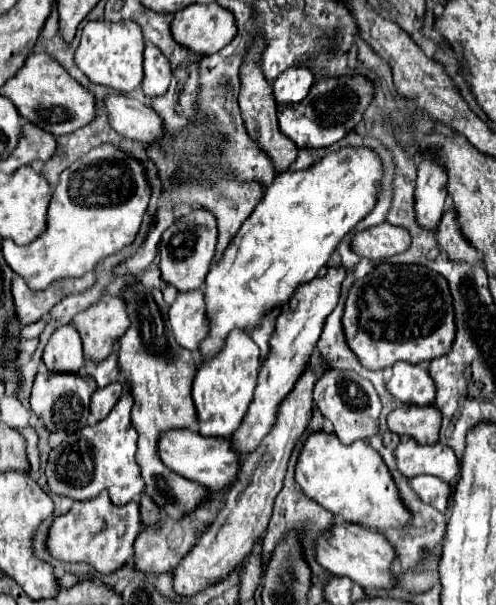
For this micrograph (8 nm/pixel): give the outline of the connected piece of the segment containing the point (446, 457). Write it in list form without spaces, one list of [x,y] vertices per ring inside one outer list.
[[[405,438],[397,446],[395,456],[399,470],[409,478],[421,474],[439,476],[447,482],[455,482],[459,478],[459,460],[453,448],[441,442],[433,446],[421,446],[419,442],[413,442],[413,438]]]

